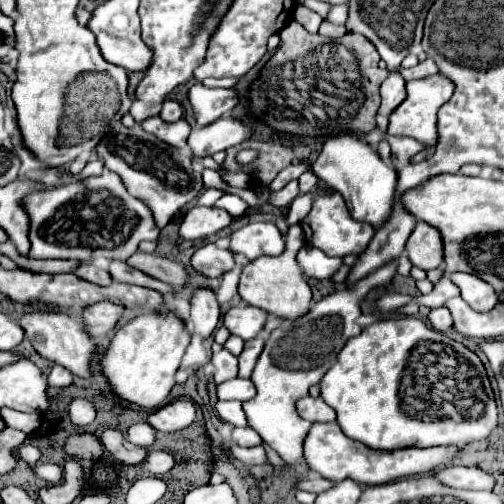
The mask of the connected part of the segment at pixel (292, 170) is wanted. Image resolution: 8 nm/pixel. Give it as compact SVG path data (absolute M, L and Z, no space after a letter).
M308 162L306 164L290 164L290 166L286 166L274 180L272 180L272 184L268 184L272 190L282 190L282 186L284 184L288 184L292 178L298 178L302 172L306 172L308 170Z

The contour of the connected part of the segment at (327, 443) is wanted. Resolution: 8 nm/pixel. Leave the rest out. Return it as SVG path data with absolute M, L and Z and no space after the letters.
M314 424L310 434L306 436L304 446L304 458L306 464L320 472L324 478L342 482L342 480L354 480L358 484L386 484L396 478L404 476L416 476L416 474L430 474L440 468L446 468L452 464L454 458L458 458L460 448L456 446L432 446L432 448L400 448L394 452L386 450L372 450L364 446L362 442L356 442L348 436L344 436L342 428L332 424Z

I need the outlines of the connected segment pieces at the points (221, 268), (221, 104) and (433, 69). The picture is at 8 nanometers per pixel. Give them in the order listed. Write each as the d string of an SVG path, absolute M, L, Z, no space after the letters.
M206 244L192 256L192 266L210 278L218 278L234 268L234 252Z
M194 84L188 92L188 98L194 106L196 114L196 124L198 126L208 126L220 116L232 112L238 104L236 90L222 90L222 88L206 88L202 84Z
M427 58L426 60L420 62L418 65L411 68L399 68L399 72L403 79L408 82L413 79L421 79L438 73L438 67L436 63Z

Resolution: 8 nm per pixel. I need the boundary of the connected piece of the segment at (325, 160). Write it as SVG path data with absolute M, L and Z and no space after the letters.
M340 132L338 136L324 138L322 152L312 164L311 170L320 180L344 196L354 220L362 220L380 228L386 222L386 216L390 216L398 180L396 170L388 162L384 164L384 160L362 134Z

